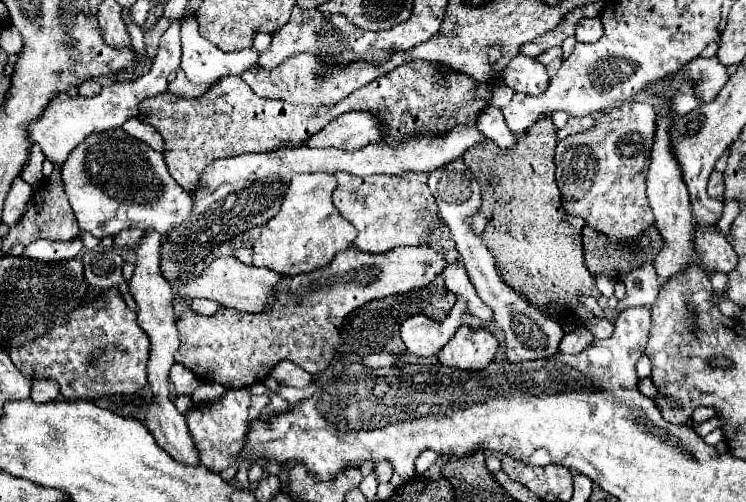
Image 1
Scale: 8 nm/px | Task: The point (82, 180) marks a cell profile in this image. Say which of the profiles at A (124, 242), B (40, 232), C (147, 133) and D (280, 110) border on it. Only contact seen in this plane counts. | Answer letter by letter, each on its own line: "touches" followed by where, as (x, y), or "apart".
A: touches (128, 228)
B: touches (68, 200)
C: touches (142, 141)
D: touches (172, 176)

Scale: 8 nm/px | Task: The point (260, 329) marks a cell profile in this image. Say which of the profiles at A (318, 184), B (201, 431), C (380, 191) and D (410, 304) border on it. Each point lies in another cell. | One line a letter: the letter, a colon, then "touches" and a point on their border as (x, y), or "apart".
A: touches (322, 266)
B: touches (236, 388)
C: touches (389, 249)
D: touches (381, 298)

